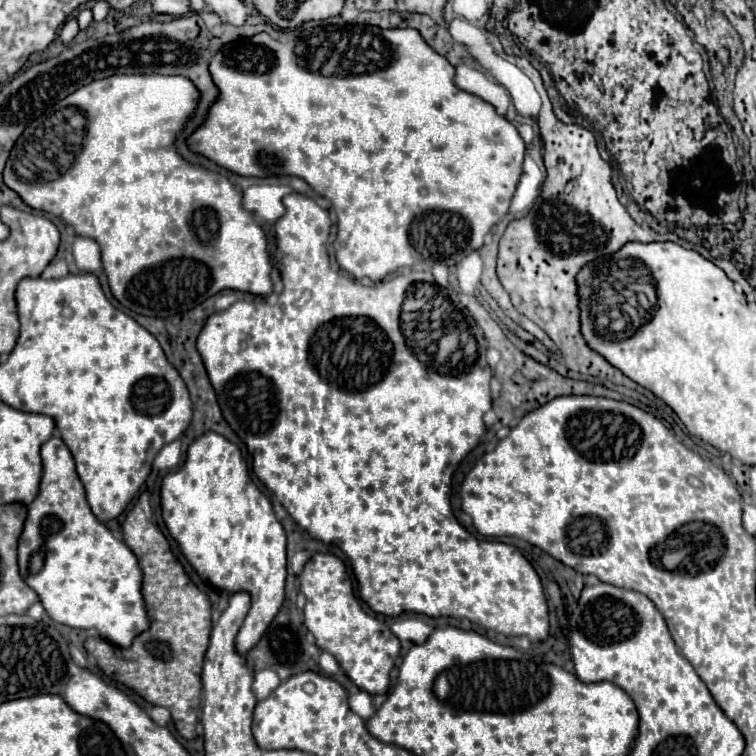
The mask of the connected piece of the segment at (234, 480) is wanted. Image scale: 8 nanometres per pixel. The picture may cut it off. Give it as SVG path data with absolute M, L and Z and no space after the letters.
M204 432L196 438L188 446L186 462L176 472L170 472L162 482L162 518L172 538L176 538L182 554L204 580L226 592L244 590L252 594L252 606L236 636L238 652L246 654L260 640L284 602L286 532L276 520L270 500L256 484L250 482L250 470L240 448L216 432Z

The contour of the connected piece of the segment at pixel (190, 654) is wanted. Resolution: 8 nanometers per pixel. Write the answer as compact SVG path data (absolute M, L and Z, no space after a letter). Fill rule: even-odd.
M146 492L140 494L134 508L128 512L122 532L124 542L134 550L134 554L138 554L138 562L144 572L146 582L142 592L146 594L150 628L142 632L128 650L120 650L102 638L88 638L84 644L86 652L98 660L100 670L108 678L136 690L150 704L168 708L180 736L192 740L196 738L196 724L202 702L202 662L212 630L210 600L188 578L184 566L172 554L170 542L152 522L152 508Z

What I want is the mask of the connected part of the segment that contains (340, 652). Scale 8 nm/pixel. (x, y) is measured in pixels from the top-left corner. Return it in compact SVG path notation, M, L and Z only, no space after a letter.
M314 554L300 574L300 592L306 596L304 624L314 634L316 644L338 660L342 670L360 690L386 694L390 672L400 654L400 640L384 622L362 610L344 562L334 554Z

